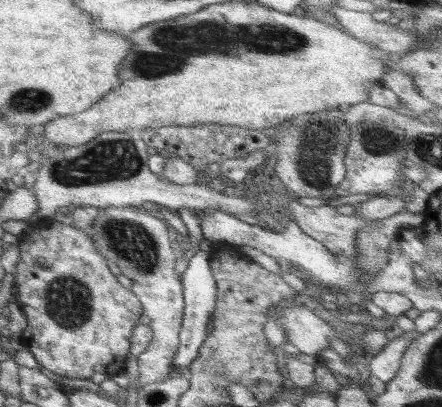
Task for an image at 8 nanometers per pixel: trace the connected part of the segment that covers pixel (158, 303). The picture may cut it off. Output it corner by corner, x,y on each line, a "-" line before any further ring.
147,206
105,207
100,209
93,222
89,235
96,251
133,280
131,292
142,304
143,316
151,320
148,325
152,328
153,340
138,357
139,376
135,385
138,391
173,375
173,360
179,349
184,315
183,283
175,273
177,253
167,235
168,225

